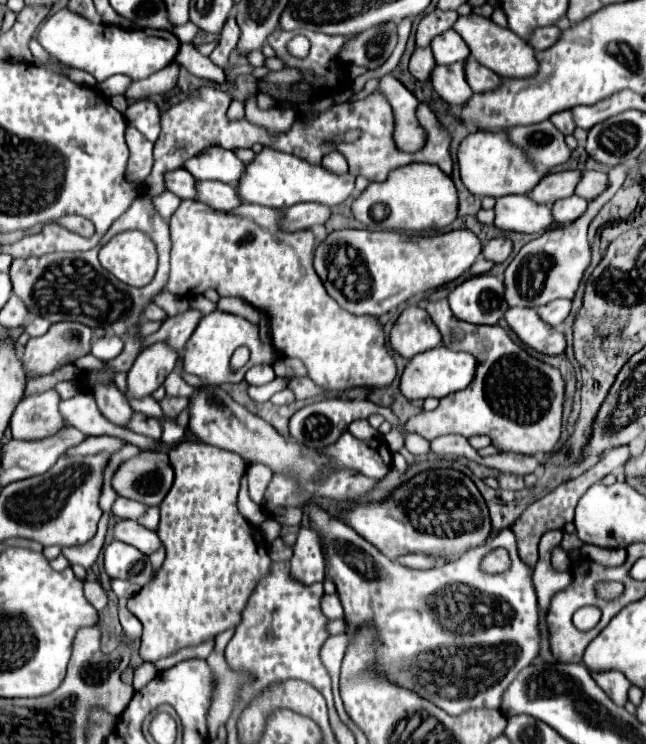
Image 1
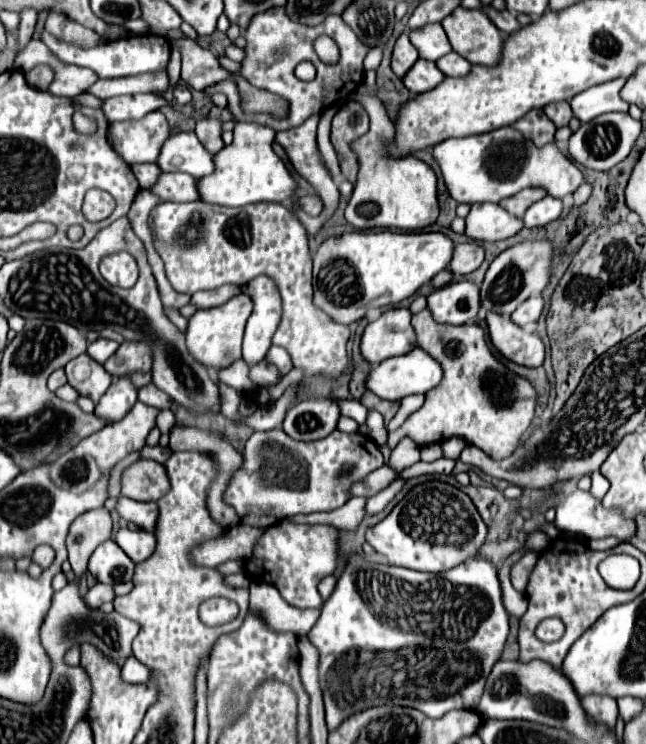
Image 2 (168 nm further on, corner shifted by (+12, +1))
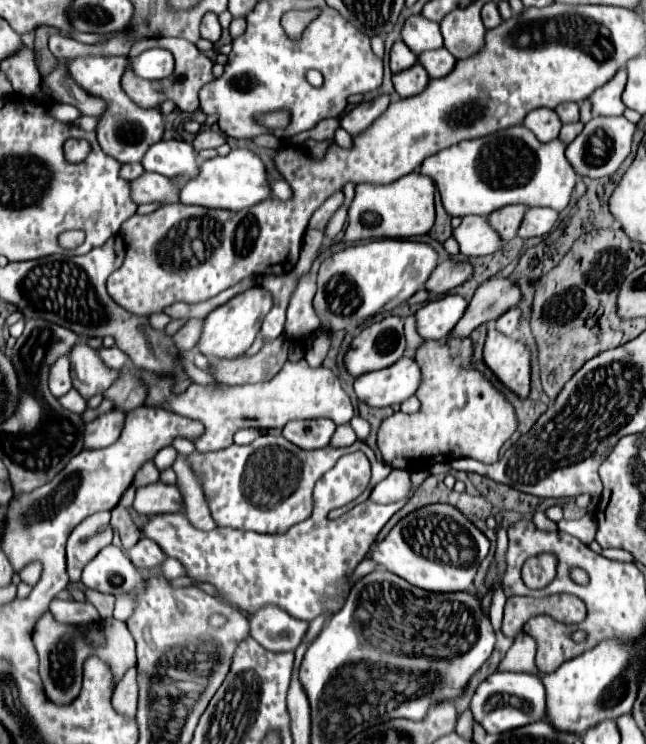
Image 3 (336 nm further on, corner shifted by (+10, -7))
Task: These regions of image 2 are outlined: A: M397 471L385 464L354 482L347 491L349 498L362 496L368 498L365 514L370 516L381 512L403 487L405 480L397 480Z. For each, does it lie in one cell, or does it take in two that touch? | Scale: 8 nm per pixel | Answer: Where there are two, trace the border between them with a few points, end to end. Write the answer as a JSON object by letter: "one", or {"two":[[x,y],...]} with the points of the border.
{"A":{"two":[[396,480],[382,489],[368,498]]}}

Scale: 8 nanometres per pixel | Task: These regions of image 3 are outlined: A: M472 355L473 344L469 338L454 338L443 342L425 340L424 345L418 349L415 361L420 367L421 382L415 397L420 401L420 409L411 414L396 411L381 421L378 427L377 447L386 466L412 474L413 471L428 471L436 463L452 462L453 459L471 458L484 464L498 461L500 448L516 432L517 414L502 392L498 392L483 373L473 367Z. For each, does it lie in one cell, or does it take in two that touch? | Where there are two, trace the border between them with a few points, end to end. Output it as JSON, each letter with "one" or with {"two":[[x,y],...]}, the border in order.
{"A":"one"}

